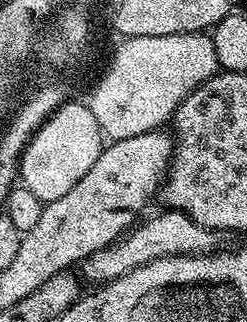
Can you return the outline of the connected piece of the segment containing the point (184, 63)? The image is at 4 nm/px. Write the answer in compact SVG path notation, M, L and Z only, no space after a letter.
M205 33L132 36L120 43L108 70L88 98L101 133L111 141L125 140L165 125L177 106L220 68L212 39Z

